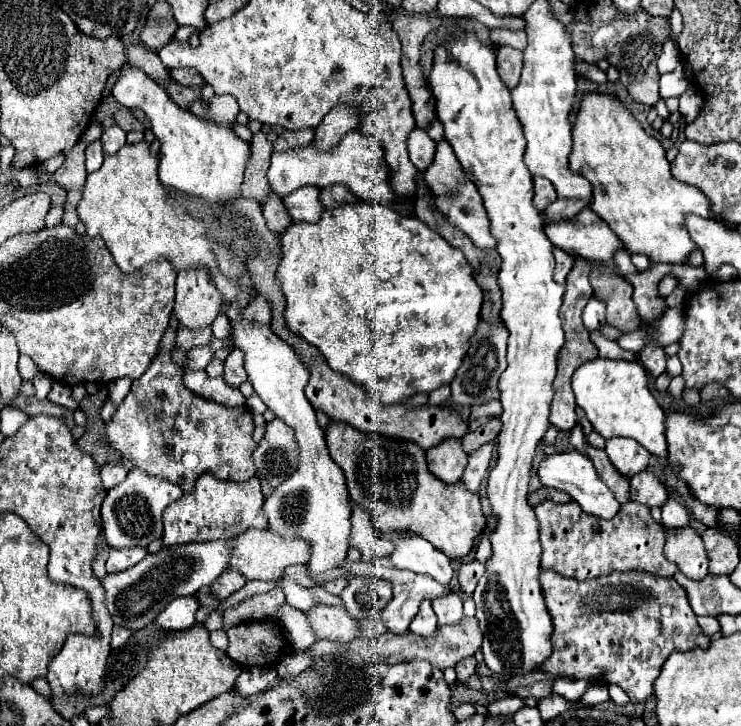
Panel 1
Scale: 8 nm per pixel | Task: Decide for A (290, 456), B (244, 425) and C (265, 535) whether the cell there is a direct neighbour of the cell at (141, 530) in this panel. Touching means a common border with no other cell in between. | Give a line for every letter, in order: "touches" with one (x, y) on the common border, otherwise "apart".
A: apart
B: touches (160, 477)
C: apart

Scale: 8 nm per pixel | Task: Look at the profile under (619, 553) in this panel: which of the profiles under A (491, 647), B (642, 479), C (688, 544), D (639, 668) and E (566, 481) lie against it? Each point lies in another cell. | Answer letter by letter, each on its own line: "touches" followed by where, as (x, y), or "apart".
A: touches (538, 536)
B: touches (640, 503)
C: touches (664, 554)
D: touches (605, 573)
E: touches (592, 514)

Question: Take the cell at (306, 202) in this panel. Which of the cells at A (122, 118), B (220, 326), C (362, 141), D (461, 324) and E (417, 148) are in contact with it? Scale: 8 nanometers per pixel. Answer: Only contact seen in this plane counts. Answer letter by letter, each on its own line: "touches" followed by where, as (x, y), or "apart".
A: apart
B: apart
C: touches (300, 188)
D: touches (311, 222)
E: apart

